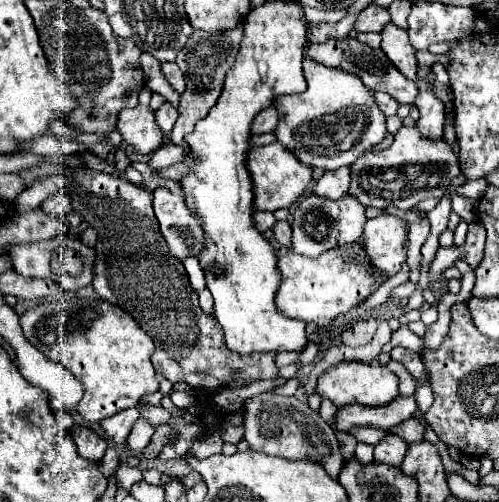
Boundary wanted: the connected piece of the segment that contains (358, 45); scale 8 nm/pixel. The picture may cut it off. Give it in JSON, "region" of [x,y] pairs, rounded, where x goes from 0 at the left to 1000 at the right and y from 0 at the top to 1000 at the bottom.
{"region":[[[691,74],[691,78],[655,78],[651,86],[619,86],[611,90],[611,114],[627,118],[639,129],[655,129],[655,133],[679,133],[687,141],[699,141],[715,153],[723,153],[723,161],[756,181],[768,181],[776,189],[784,189],[792,201],[800,205],[828,205],[836,193],[836,165],[820,161],[812,149],[800,145],[796,133],[788,133],[788,125],[772,114],[772,106],[764,98],[743,98],[739,90],[715,82],[711,74]]]}

